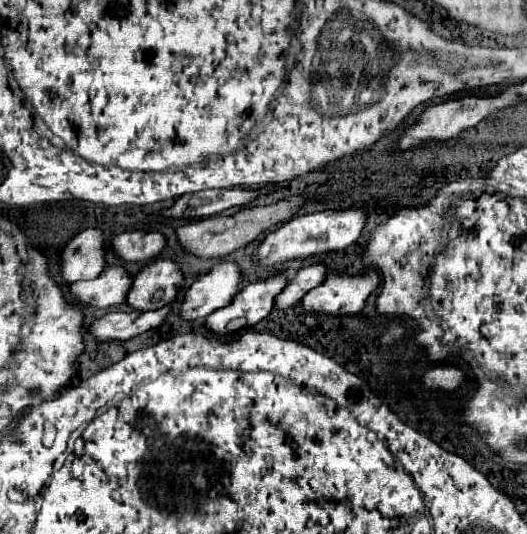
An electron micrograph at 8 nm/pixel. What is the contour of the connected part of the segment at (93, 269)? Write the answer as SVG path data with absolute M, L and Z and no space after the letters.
M87 228L69 240L61 252L61 278L67 284L91 280L105 268L103 232Z

